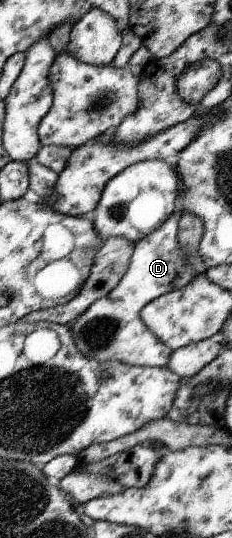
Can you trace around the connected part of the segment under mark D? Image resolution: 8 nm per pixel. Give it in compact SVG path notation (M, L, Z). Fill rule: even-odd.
M182 211L173 212L155 232L142 238L135 246L132 263L128 264L129 272L117 288L103 299L96 300L79 319L70 324L77 348L85 358L99 362L119 360L138 367L167 367L172 350L155 336L141 320L141 310L152 300L173 290L187 286L197 272L187 264L187 251L179 246L179 220Z

